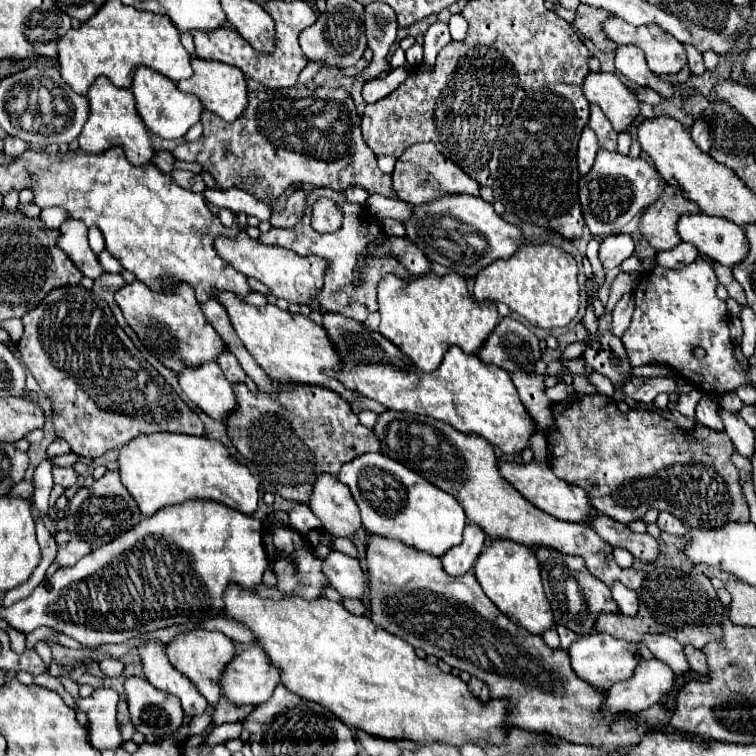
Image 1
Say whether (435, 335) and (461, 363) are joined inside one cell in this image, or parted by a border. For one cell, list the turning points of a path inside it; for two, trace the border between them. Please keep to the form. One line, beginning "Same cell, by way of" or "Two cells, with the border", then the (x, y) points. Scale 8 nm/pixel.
Two cells, with the border (397, 346), (414, 361), (414, 364), (421, 367), (424, 372), (436, 370), (442, 363), (442, 358), (451, 345), (459, 346), (466, 354), (476, 353)

